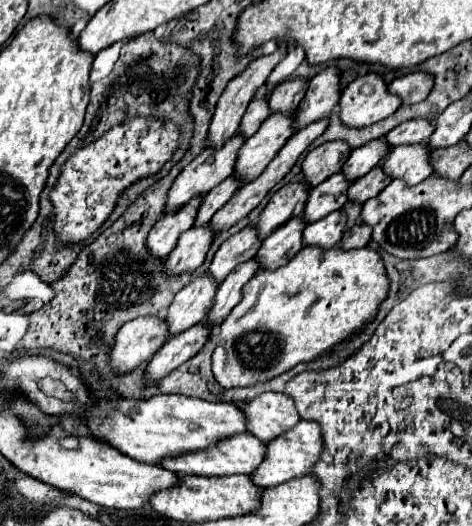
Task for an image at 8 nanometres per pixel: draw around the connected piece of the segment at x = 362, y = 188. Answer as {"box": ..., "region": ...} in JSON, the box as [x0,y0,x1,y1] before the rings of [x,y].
{"box":[348,168,392,204],"region":[[[372,168],[366,176],[362,176],[360,180],[356,180],[356,182],[348,188],[348,198],[350,198],[352,202],[356,200],[358,204],[364,204],[368,198],[380,194],[380,192],[384,190],[384,186],[390,184],[390,182],[392,182],[392,178],[386,176],[386,174],[382,172],[382,168]]]}

